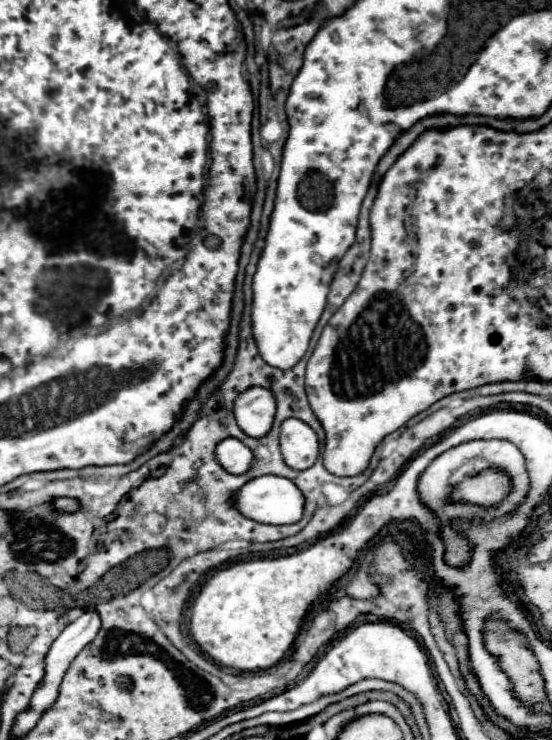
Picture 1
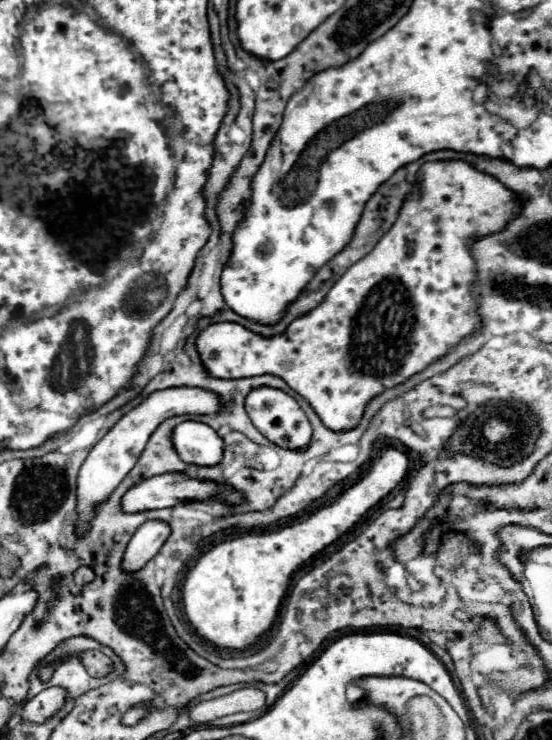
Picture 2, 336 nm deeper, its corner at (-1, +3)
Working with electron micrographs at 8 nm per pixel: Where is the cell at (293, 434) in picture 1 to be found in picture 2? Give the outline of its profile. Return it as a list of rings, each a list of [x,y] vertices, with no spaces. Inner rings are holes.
[[[267,386],[251,390],[249,396],[245,398],[245,410],[247,410],[249,418],[253,420],[253,424],[257,426],[257,430],[275,446],[281,446],[287,450],[303,450],[303,448],[307,448],[307,444],[311,444],[311,424],[309,424],[305,412],[283,390],[267,388]]]

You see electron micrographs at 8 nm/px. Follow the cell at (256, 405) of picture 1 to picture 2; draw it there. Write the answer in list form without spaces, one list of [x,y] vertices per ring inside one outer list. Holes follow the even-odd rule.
[[[167,388],[153,392],[145,402],[141,402],[137,408],[133,408],[129,414],[125,414],[105,436],[101,442],[93,446],[87,460],[83,462],[79,476],[77,476],[77,522],[75,522],[75,534],[85,536],[91,530],[91,522],[95,520],[95,508],[99,504],[107,502],[107,496],[119,486],[119,482],[127,476],[127,472],[135,466],[135,460],[139,460],[149,436],[153,430],[167,418],[179,416],[179,414],[203,414],[203,416],[215,416],[223,412],[223,400],[215,396],[215,392],[207,392],[203,388]]]

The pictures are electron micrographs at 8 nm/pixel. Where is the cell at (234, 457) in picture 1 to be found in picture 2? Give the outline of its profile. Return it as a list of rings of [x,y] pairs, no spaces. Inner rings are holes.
[[[183,422],[173,430],[173,446],[183,462],[217,466],[225,454],[223,438],[203,422]]]

